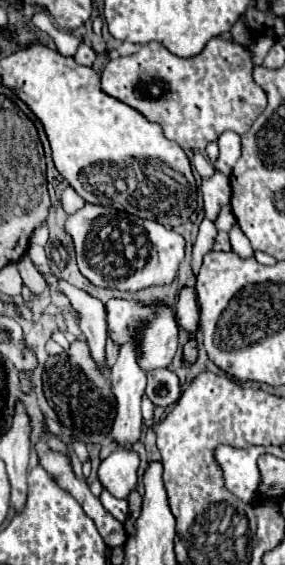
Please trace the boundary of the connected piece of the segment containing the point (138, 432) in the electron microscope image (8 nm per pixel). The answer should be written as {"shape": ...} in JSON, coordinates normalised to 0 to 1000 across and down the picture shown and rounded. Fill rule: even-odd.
{"shape":[[[474,604],[446,607],[425,614],[418,621],[418,635],[389,657],[389,681],[396,681],[396,696],[411,703],[411,738],[389,759],[389,773],[404,784],[418,784],[418,791],[439,788],[467,788],[495,777],[502,770],[502,735],[495,735],[495,706],[509,696],[509,657],[495,657],[495,650],[481,646],[481,625],[474,625]]]}

